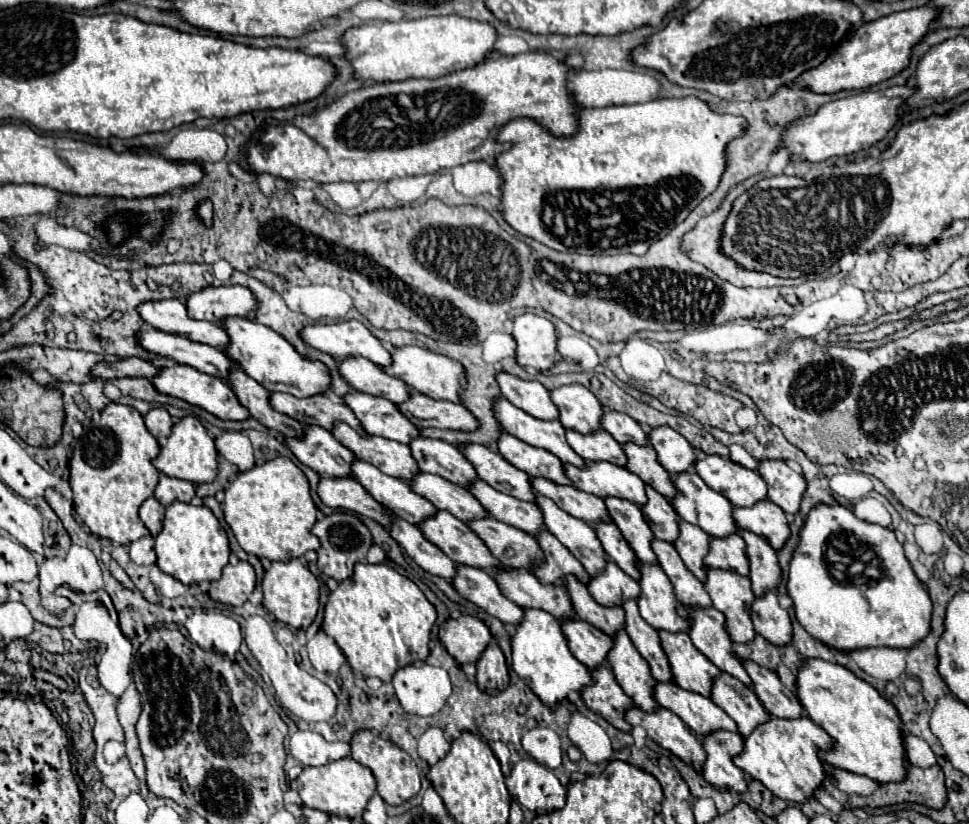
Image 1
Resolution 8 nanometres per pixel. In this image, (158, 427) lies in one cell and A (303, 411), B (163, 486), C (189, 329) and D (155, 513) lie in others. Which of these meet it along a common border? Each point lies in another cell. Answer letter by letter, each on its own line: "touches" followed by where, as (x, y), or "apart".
A: apart
B: apart
C: apart
D: apart

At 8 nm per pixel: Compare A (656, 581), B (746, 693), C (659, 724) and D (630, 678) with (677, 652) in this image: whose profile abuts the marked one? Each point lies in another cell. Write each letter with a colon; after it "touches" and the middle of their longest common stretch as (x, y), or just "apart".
A: touches (673, 632)
B: touches (712, 683)
C: apart
D: apart

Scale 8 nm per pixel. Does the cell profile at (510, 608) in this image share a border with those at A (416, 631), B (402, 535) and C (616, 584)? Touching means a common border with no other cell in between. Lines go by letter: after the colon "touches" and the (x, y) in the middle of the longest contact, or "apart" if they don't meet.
A: apart
B: touches (456, 572)
C: apart

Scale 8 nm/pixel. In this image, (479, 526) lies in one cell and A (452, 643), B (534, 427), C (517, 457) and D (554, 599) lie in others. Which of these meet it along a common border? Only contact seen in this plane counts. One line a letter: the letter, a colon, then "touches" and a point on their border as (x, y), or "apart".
A: apart
B: apart
C: apart
D: touches (517, 567)

